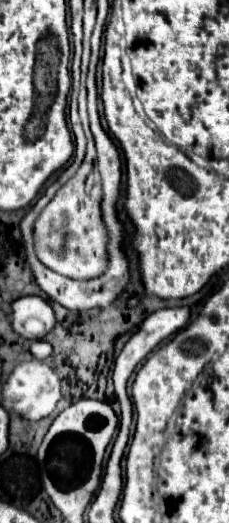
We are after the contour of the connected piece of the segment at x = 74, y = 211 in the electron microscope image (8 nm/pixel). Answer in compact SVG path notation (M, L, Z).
M90 18L83 22L83 54L81 58L81 90L78 98L78 110L81 124L86 138L88 138L88 150L86 158L80 166L80 170L74 174L72 180L68 180L52 198L52 202L44 208L44 212L38 216L36 226L34 226L34 244L36 244L36 254L42 264L48 268L74 278L74 280L92 280L98 278L106 272L110 254L108 254L108 230L102 220L102 180L96 168L96 148L94 148L94 138L90 132L90 124L87 112L87 90L86 78L91 56L90 32L93 32Z

